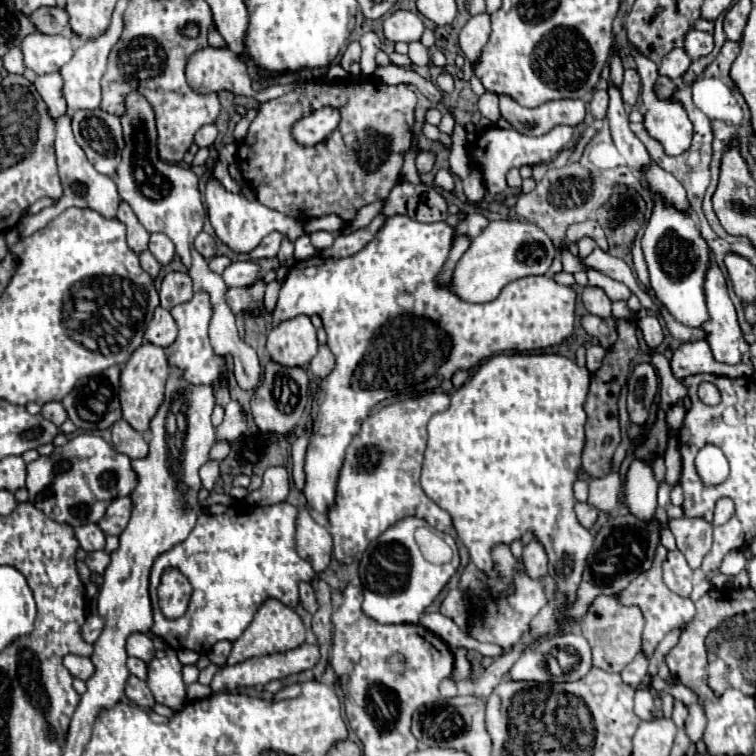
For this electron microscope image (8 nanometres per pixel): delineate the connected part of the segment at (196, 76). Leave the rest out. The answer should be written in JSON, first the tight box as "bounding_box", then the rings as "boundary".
{"bounding_box":[185,46,295,103],"boundary":[[[205,46],[201,50],[195,50],[185,66],[185,74],[187,74],[187,82],[189,86],[197,92],[197,94],[211,94],[211,92],[221,92],[221,90],[229,90],[235,96],[248,96],[255,98],[259,103],[278,98],[283,94],[293,90],[295,83],[280,85],[278,83],[269,84],[266,90],[253,90],[251,78],[247,74],[247,68],[243,64],[243,60],[233,54],[233,50],[229,50],[229,46],[225,48],[213,48],[213,46]]]}

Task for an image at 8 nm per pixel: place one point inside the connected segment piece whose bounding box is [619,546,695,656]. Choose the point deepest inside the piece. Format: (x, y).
(663, 610)

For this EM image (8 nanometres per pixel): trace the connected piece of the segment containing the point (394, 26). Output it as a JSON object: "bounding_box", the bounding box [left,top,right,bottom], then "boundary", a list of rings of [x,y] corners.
{"bounding_box":[383,10,423,42],"boundary":[[[397,10],[383,22],[383,32],[389,42],[417,42],[423,34],[423,22],[409,10]]]}

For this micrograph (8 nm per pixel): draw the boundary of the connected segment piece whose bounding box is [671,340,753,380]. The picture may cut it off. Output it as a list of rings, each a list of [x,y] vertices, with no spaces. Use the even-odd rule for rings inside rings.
[[[705,340],[685,342],[685,346],[679,346],[671,358],[671,370],[673,370],[673,376],[677,380],[683,380],[685,376],[701,374],[701,372],[726,376],[727,378],[739,378],[753,374],[753,370],[745,364],[729,366],[729,364],[717,362]]]

